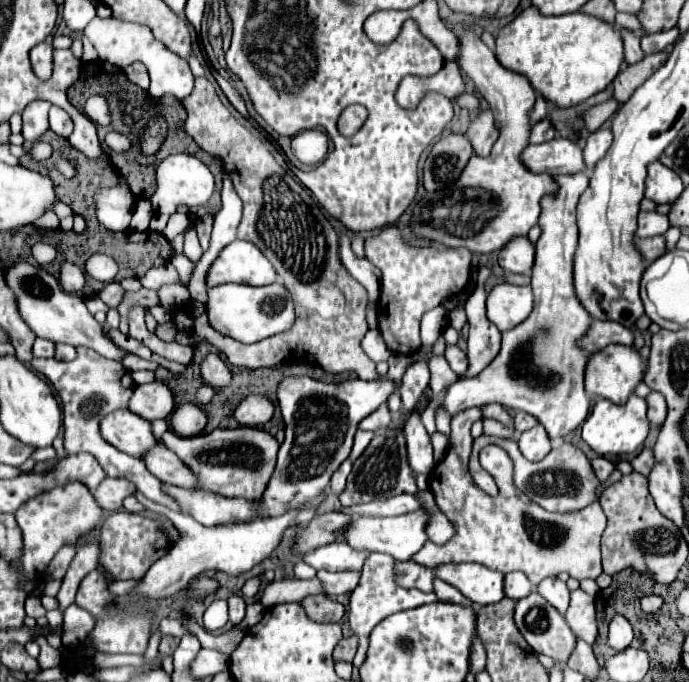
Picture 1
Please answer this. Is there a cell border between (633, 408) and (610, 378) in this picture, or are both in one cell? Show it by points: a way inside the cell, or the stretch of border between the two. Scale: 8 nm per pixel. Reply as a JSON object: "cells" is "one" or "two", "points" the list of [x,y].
{"cells":"two","points":[[595,399],[607,399],[611,402],[614,402],[615,404],[623,405],[629,399],[629,396],[631,396],[631,394],[634,393]]}

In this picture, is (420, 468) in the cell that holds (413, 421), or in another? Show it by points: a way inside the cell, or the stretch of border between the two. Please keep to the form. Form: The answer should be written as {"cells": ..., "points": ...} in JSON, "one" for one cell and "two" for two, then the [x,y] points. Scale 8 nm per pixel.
{"cells":"one","points":[[418,435],[414,450]]}

